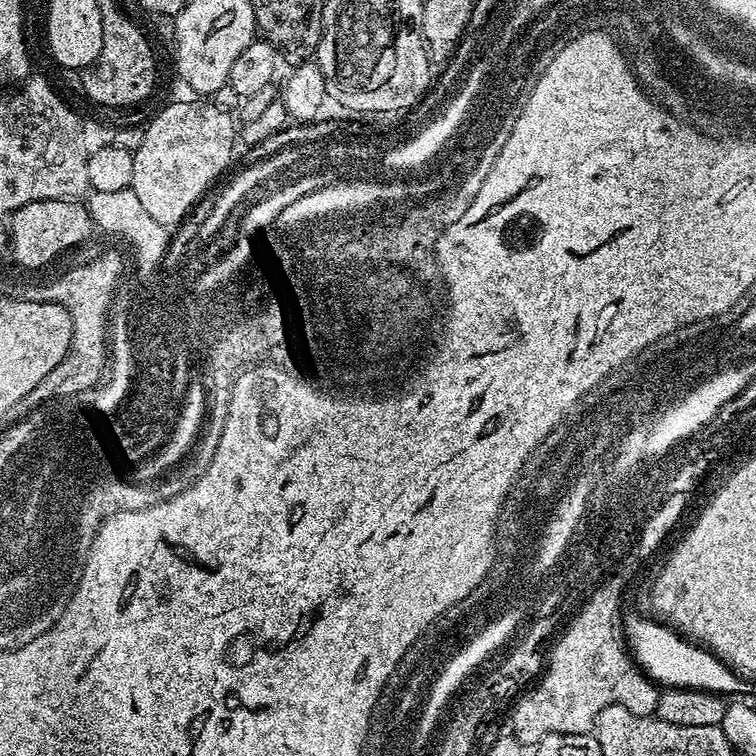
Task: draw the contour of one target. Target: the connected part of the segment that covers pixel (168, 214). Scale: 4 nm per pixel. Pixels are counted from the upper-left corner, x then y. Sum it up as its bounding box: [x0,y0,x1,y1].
[131,99,238,230]

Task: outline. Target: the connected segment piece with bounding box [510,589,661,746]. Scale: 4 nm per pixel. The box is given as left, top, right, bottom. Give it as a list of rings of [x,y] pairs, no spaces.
[[[613,590],[600,591],[584,608],[583,615],[572,625],[564,640],[556,641],[559,645],[555,648],[556,655],[546,659],[542,675],[531,685],[530,690],[515,701],[514,711],[510,716],[510,728],[521,744],[535,746],[546,734],[591,733],[595,729],[597,716],[611,704],[626,706],[630,714],[639,716],[655,713],[661,689],[645,674],[628,651],[620,605],[622,600],[615,596]]]

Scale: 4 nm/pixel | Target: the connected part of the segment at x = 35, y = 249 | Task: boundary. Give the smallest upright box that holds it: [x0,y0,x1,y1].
[10,200,94,268]

